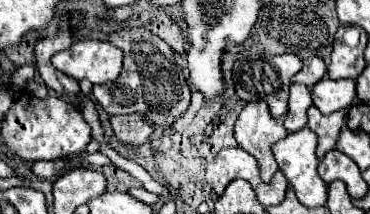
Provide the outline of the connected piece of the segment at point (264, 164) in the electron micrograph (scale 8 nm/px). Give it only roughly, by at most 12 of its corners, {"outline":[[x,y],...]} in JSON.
{"outline":[[265,101],[247,103],[235,123],[239,147],[269,183],[279,169],[271,147],[287,135]]}

